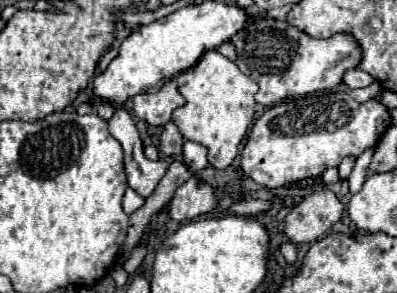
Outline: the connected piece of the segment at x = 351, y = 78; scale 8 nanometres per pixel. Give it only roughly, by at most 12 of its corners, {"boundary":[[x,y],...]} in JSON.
{"boundary":[[348,69],[344,83],[350,89],[374,83],[366,71]]}

